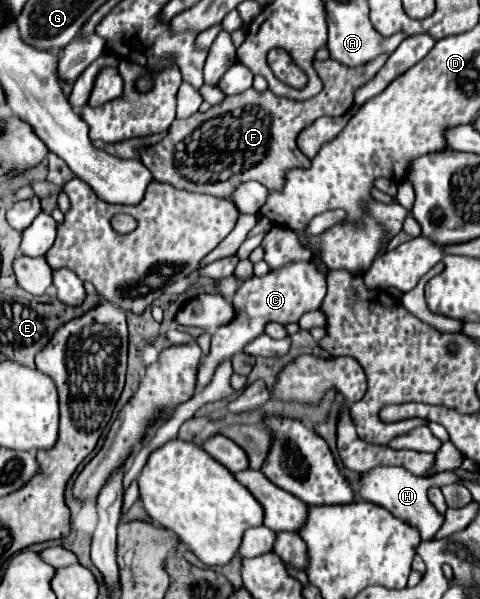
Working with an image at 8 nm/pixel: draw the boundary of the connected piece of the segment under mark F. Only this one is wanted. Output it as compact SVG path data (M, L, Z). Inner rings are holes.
M380 56L366 66L346 68L330 58L326 62L316 60L314 68L324 88L318 96L304 102L280 100L270 90L254 92L254 88L240 96L226 96L224 102L212 106L208 112L174 120L166 138L142 152L142 164L152 172L154 180L172 182L178 188L220 198L232 198L232 192L248 180L256 180L268 190L282 190L290 170L310 168L310 158L304 156L296 144L298 134L320 116L344 116L354 104L356 88L374 78L384 62L386 56ZM180 176L192 184L180 184Z

